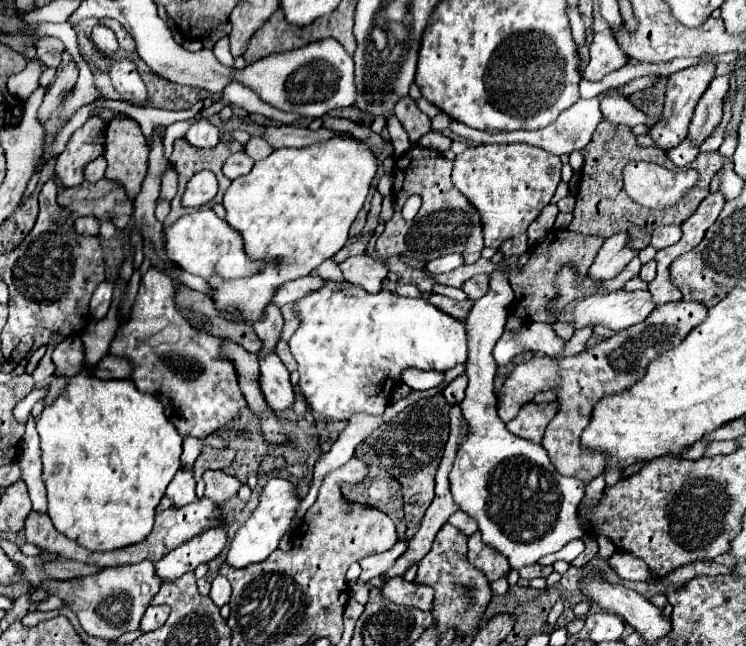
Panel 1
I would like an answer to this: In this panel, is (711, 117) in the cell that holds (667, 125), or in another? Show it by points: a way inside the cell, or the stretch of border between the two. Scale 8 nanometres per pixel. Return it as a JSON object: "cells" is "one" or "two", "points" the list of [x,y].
{"cells":"two","points":[[686,138],[695,107],[703,93],[707,90],[707,87],[709,87],[710,82],[716,77]]}

